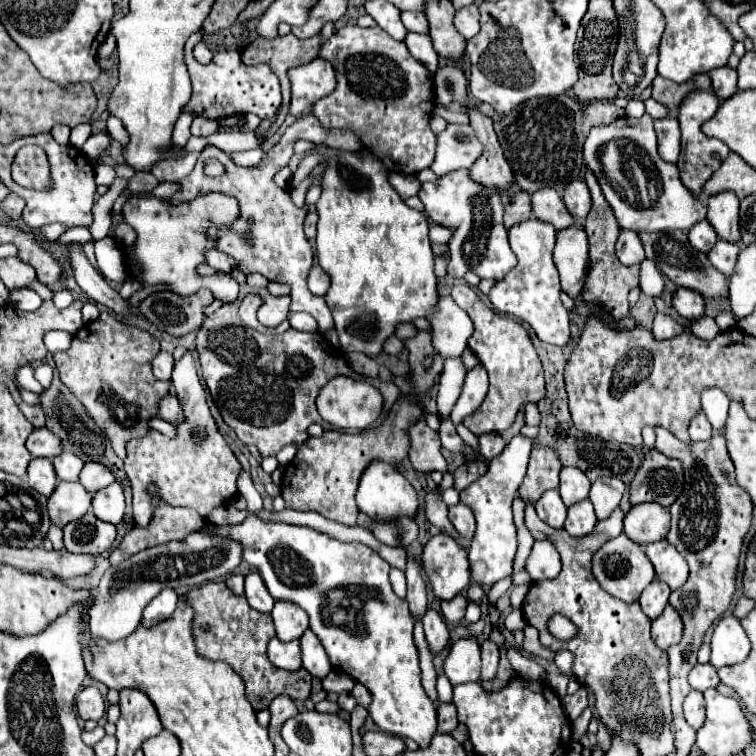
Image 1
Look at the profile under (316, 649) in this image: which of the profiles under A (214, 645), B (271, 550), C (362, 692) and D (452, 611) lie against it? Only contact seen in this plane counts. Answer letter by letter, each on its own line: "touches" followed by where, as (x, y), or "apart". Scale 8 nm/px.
A: touches (307, 672)
B: touches (322, 646)
C: apart
D: apart

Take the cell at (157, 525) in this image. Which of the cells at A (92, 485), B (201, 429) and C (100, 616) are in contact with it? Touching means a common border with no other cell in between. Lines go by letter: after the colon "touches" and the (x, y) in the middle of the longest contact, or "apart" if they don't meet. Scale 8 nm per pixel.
A: apart
B: touches (169, 505)
C: touches (154, 546)

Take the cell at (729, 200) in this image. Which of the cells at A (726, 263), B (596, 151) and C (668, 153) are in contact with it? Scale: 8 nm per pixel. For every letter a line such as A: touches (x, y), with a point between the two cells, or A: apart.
A: touches (727, 240)
B: touches (706, 208)
C: apart

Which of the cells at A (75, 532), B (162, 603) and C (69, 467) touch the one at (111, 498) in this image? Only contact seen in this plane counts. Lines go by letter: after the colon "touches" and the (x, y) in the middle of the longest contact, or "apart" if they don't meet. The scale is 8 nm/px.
A: touches (101, 518)
B: apart
C: apart

